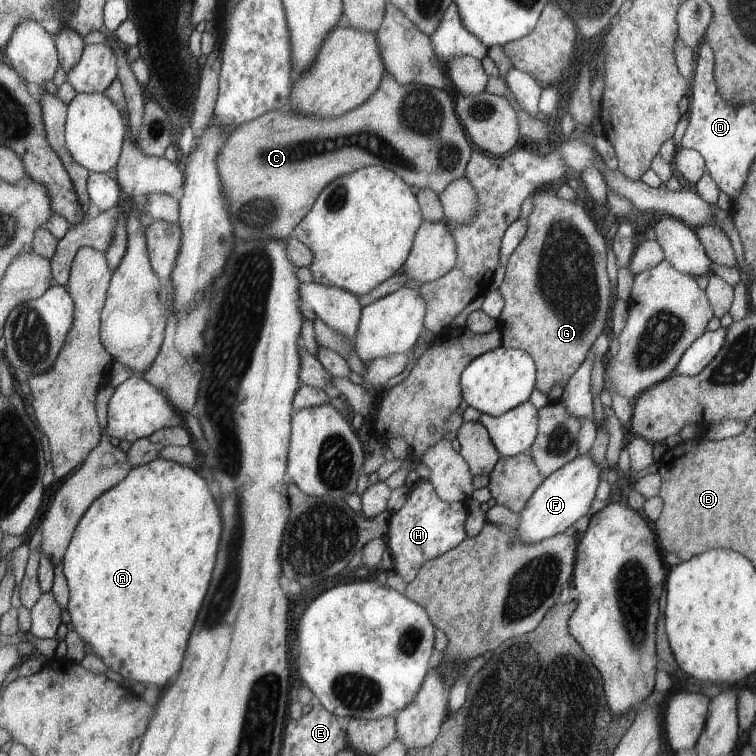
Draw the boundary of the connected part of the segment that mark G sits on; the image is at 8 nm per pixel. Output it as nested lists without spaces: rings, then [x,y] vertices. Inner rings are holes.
[[[540,190],[539,193],[533,194],[532,198],[533,209],[527,218],[528,229],[506,264],[504,281],[499,288],[500,294],[505,300],[505,308],[498,320],[498,327],[502,330],[502,344],[505,347],[520,348],[530,353],[532,358],[535,359],[535,365],[538,367],[538,384],[535,388],[548,395],[555,384],[562,383],[565,386],[570,376],[586,360],[596,338],[605,331],[606,316],[608,316],[608,308],[610,308],[610,280],[608,280],[608,272],[606,272],[606,254],[608,254],[606,250],[608,250],[608,246],[606,246],[604,238],[598,234],[595,220],[588,216],[588,212],[580,204],[576,204],[576,201],[560,200],[556,194],[550,194],[548,190]]]

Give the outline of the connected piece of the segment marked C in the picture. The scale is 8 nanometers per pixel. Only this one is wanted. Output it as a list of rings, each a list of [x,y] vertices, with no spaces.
[[[386,73],[382,84],[380,84],[376,92],[367,101],[364,101],[362,105],[349,110],[339,117],[318,119],[308,115],[299,115],[288,109],[284,112],[270,111],[254,120],[244,121],[240,124],[240,128],[229,134],[218,156],[219,173],[223,178],[223,189],[227,191],[227,197],[231,200],[231,221],[234,223],[236,238],[240,238],[241,241],[245,241],[248,238],[268,239],[270,241],[272,239],[280,240],[290,237],[294,234],[296,225],[307,216],[308,211],[315,204],[315,200],[319,197],[322,189],[330,185],[335,178],[353,173],[367,166],[383,166],[388,170],[393,170],[396,174],[400,175],[400,178],[404,179],[404,182],[407,182],[415,190],[432,189],[438,194],[442,193],[452,181],[465,176],[468,161],[471,160],[472,146],[470,146],[466,134],[464,134],[464,128],[462,128],[462,124],[460,124],[461,120],[458,120],[458,117],[456,116],[456,112],[454,112],[454,100],[444,90],[434,87],[430,88],[428,85],[418,83],[404,85],[399,83],[390,73]]]

